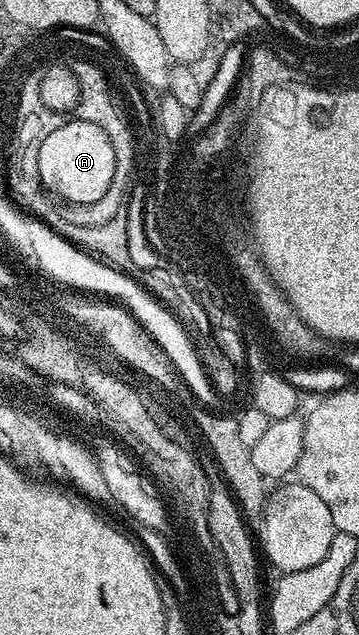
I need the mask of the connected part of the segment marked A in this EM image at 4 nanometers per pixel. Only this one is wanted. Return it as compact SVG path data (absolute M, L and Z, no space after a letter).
M72 119L66 121L61 128L55 129L50 137L46 137L39 154L38 166L41 170L41 179L49 192L56 195L58 193L72 203L96 203L99 199L103 200L110 189L115 169L115 147L113 141L108 139L107 133L95 123L90 120Z

